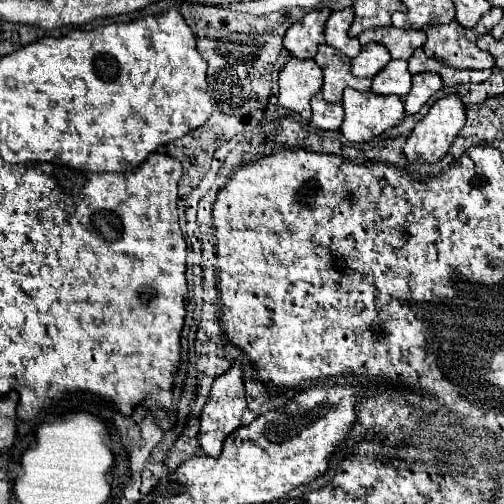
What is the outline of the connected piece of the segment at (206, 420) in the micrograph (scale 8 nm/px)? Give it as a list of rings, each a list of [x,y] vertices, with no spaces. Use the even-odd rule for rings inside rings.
[[[234,364],[226,374],[218,376],[212,384],[210,396],[206,400],[206,406],[200,416],[200,432],[198,432],[198,442],[200,448],[206,456],[220,456],[222,452],[222,442],[228,434],[232,434],[236,428],[240,428],[240,418],[242,412],[246,410],[246,398],[244,398],[244,382],[242,382],[242,368],[240,364]]]

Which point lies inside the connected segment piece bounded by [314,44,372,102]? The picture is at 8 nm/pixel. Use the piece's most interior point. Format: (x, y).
(336, 68)

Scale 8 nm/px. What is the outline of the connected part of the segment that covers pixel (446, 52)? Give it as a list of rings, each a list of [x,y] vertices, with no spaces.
[[[452,20],[450,24],[428,26],[424,28],[428,40],[422,48],[428,56],[452,68],[494,68],[494,56],[476,46],[478,36],[488,33],[483,23],[472,29],[465,29],[456,20]]]

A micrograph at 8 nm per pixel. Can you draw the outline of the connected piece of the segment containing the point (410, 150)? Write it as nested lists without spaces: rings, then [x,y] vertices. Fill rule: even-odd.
[[[448,94],[436,100],[432,108],[428,110],[428,114],[410,132],[406,146],[404,146],[406,158],[410,162],[438,162],[448,152],[450,144],[454,142],[458,132],[464,128],[464,124],[466,124],[466,106],[458,94]]]

